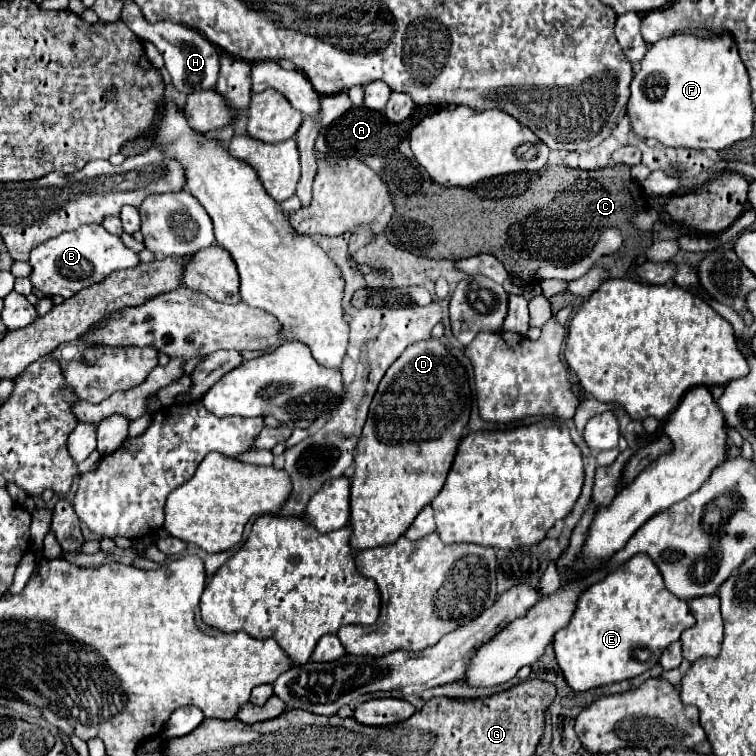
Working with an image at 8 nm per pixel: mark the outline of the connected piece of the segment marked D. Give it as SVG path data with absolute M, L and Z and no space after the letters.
M426 339L412 343L390 365L372 399L368 421L356 447L354 477L350 481L350 547L364 551L384 547L396 541L412 525L414 517L440 493L450 465L456 455L458 441L470 417L472 391L464 367L444 349L442 343Z

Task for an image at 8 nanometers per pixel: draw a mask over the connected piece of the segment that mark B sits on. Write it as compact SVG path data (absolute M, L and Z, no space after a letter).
M96 223L78 227L64 235L54 237L54 239L48 239L40 247L36 247L28 259L28 263L32 267L32 275L30 275L32 285L38 291L42 291L46 297L62 295L64 299L72 297L74 293L78 293L80 289L84 289L92 283L102 281L112 271L136 267L138 261L140 261L138 255L134 251L130 251L120 241L120 237L110 235L102 225L96 225Z

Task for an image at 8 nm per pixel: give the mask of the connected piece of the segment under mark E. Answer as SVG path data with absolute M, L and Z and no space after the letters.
M636 555L580 593L570 623L556 633L552 645L566 683L582 693L648 671L658 663L662 651L692 625L688 603L664 587L648 555Z

